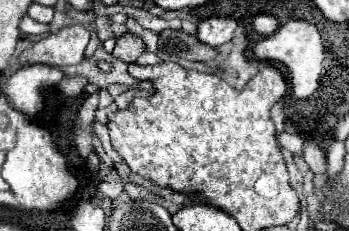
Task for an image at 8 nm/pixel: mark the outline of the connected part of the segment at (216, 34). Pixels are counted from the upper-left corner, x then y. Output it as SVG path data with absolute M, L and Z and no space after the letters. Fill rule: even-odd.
M208 18L198 24L198 40L208 46L222 46L234 38L238 22L232 18Z

